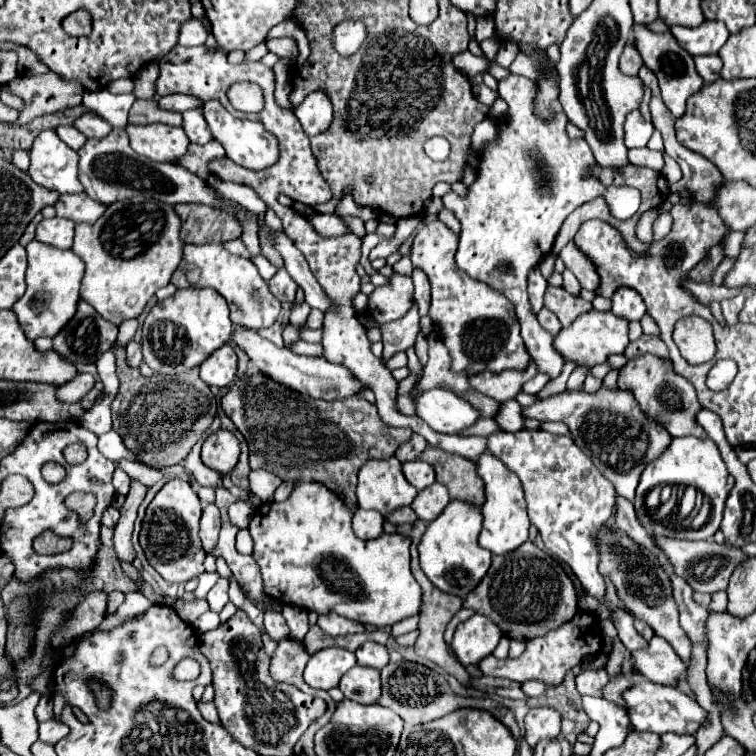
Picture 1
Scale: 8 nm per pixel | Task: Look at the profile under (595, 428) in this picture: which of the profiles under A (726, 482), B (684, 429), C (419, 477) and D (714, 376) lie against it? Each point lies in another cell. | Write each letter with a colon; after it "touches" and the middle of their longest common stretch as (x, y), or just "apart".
A: touches (646, 465)
B: touches (645, 412)
C: apart
D: apart

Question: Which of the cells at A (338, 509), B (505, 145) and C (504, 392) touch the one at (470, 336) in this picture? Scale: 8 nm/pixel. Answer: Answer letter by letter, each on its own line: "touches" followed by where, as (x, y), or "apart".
A: apart
B: touches (494, 290)
C: touches (501, 371)

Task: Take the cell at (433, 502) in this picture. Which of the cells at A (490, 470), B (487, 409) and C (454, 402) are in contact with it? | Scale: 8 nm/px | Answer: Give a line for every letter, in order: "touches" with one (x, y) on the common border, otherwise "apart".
A: apart
B: apart
C: apart

